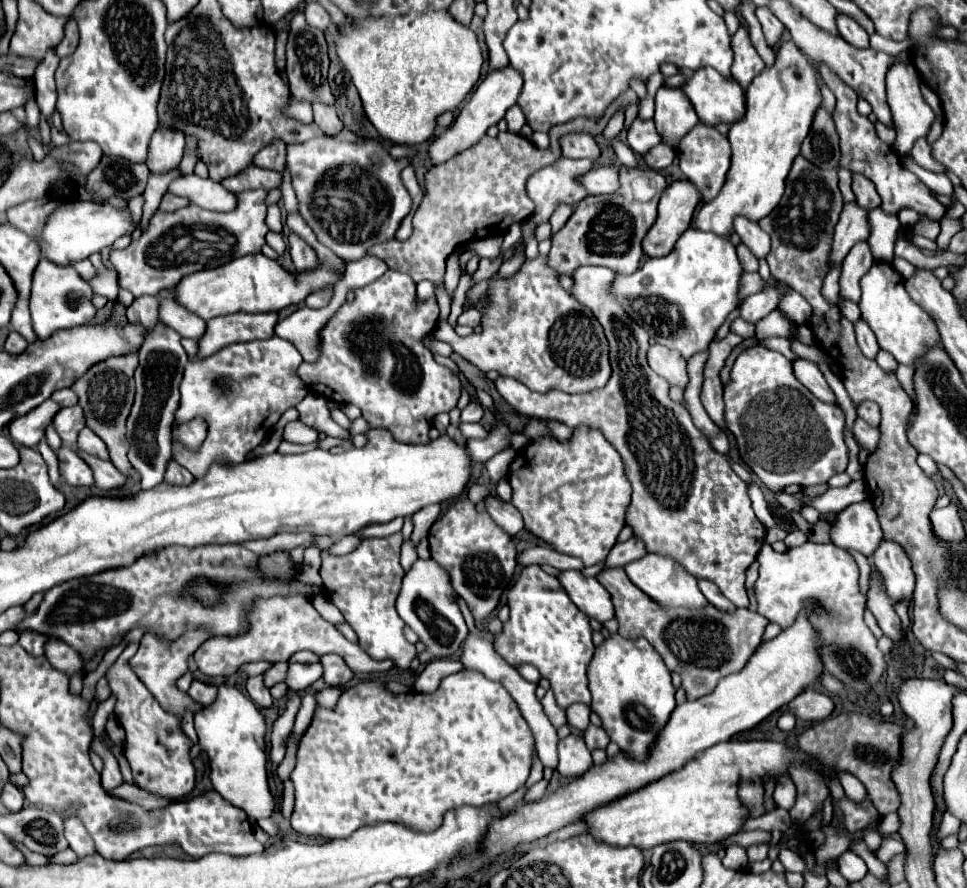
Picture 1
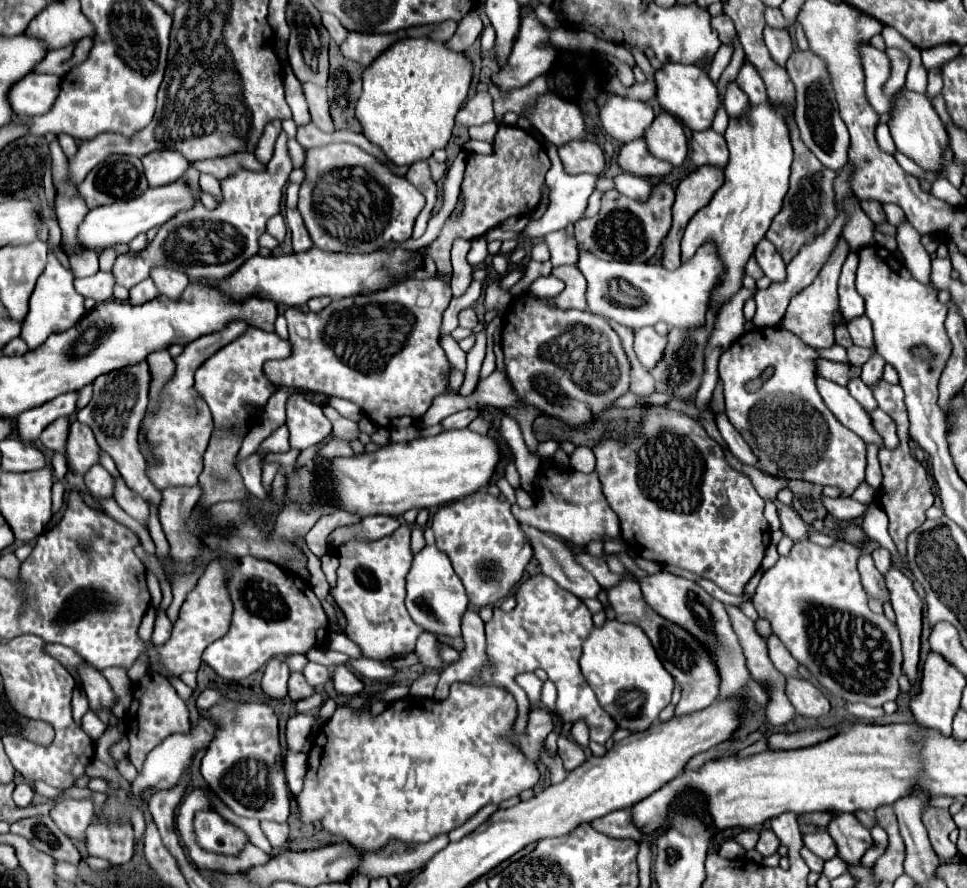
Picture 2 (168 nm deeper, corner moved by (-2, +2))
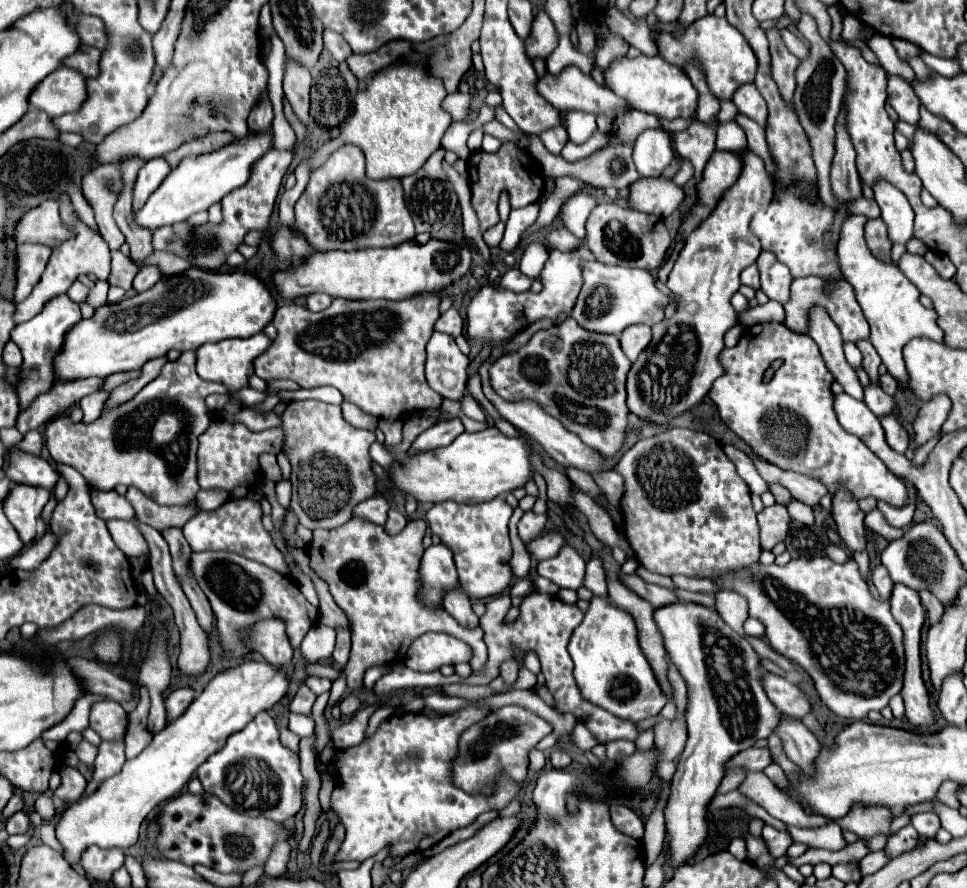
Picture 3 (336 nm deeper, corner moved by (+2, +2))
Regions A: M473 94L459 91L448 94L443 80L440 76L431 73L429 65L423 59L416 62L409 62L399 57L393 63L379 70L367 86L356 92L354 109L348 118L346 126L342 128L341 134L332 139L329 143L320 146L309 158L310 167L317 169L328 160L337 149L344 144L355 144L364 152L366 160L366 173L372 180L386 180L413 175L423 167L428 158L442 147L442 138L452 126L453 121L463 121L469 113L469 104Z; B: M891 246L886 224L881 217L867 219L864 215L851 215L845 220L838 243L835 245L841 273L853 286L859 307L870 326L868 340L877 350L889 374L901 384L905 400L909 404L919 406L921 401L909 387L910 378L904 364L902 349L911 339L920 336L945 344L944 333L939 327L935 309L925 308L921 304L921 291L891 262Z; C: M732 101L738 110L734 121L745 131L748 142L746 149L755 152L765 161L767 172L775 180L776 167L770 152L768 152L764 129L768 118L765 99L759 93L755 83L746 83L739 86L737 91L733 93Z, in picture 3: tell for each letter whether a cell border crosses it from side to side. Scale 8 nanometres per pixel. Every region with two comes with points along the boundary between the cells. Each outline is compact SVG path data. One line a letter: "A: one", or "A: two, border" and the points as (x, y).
A: two, border (448, 94), (442, 100), (441, 105), (454, 120)
B: two, border (867, 219), (863, 225), (863, 234), (868, 248), (875, 256), (891, 263)
C: two, border (738, 112), (740, 111), (763, 126)

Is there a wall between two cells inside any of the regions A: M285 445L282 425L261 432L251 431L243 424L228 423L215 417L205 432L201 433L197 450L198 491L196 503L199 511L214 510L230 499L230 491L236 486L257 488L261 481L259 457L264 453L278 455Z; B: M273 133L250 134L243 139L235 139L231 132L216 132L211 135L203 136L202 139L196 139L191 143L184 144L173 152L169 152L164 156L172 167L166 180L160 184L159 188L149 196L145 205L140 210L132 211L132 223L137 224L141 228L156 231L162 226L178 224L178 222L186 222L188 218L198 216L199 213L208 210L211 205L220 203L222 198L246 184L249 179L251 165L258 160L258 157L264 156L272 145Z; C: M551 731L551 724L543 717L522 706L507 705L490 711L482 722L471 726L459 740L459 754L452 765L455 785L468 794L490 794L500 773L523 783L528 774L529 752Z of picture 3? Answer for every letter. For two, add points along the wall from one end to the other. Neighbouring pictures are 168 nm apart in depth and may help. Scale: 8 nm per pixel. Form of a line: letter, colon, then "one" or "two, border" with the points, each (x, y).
A: two, border (199, 488), (219, 487), (229, 491)
B: two, border (236, 139), (234, 142), (211, 153), (189, 155), (172, 168)
C: one

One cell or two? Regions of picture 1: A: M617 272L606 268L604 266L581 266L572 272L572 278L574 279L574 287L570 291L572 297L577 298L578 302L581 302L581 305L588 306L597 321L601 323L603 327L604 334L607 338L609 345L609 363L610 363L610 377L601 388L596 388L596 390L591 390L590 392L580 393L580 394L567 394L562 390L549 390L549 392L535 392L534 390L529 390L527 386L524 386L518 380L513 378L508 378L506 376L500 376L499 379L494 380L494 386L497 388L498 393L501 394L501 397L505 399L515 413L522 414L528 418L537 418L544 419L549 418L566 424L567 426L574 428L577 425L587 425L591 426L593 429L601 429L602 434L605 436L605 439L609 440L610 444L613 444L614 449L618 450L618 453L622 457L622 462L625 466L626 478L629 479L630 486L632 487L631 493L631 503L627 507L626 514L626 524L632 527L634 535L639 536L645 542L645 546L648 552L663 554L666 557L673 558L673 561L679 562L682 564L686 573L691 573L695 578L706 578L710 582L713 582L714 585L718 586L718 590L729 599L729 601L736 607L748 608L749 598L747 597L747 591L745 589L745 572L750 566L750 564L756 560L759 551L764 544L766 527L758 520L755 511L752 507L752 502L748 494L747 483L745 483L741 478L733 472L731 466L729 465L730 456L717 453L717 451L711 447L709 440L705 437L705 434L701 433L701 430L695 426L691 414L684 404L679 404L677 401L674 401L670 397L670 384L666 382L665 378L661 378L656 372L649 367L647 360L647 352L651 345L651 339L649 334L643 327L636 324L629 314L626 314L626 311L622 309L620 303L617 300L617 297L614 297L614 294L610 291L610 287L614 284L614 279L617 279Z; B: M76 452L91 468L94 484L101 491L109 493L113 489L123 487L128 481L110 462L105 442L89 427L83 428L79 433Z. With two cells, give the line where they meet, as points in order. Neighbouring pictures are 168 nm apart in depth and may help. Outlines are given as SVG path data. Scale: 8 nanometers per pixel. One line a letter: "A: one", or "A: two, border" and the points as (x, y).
A: one
B: two, border (77, 448), (93, 455), (109, 461)

